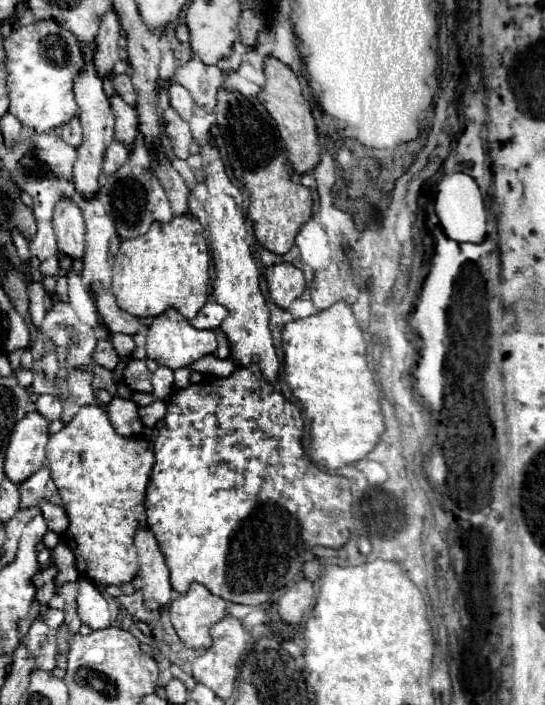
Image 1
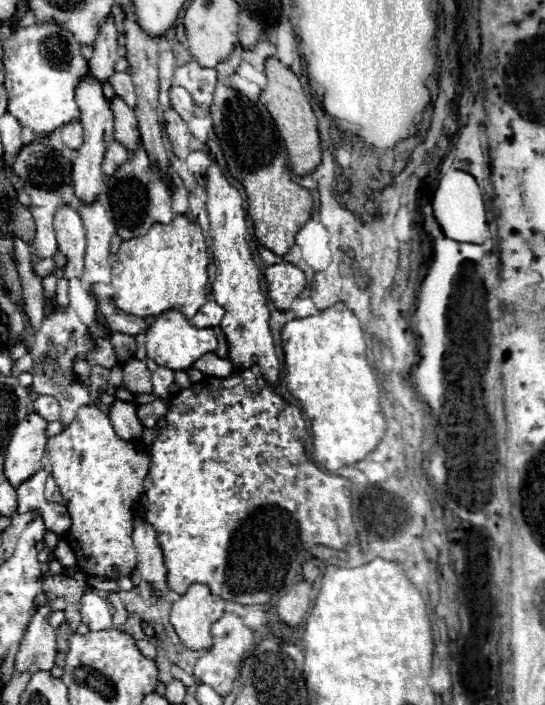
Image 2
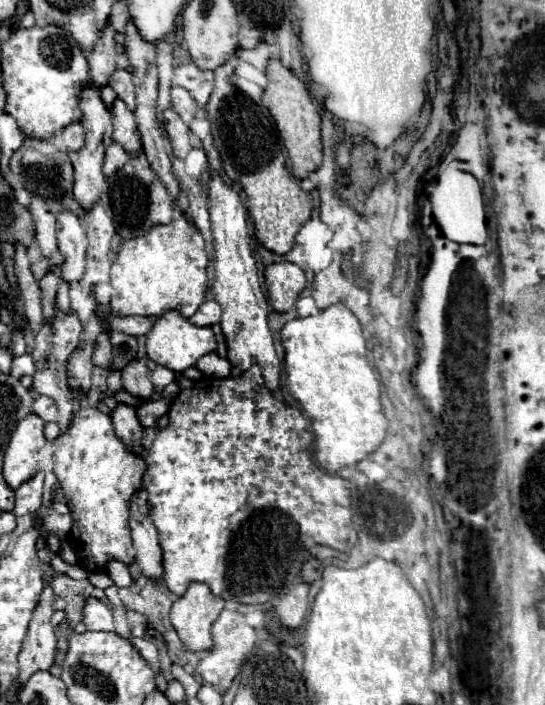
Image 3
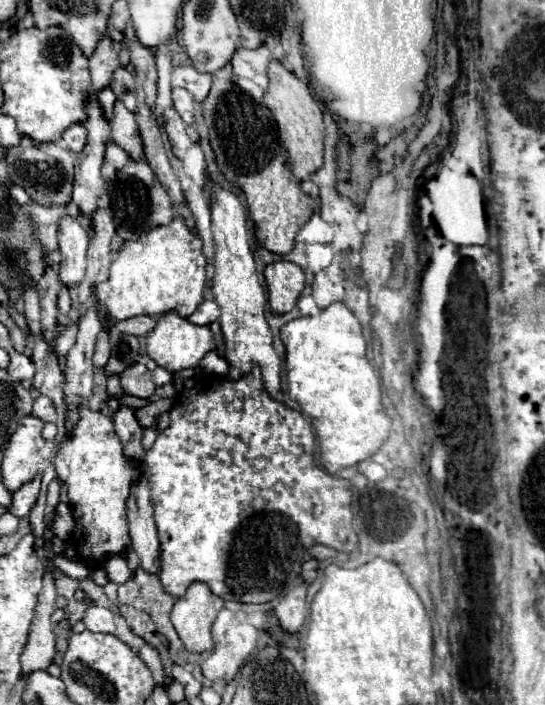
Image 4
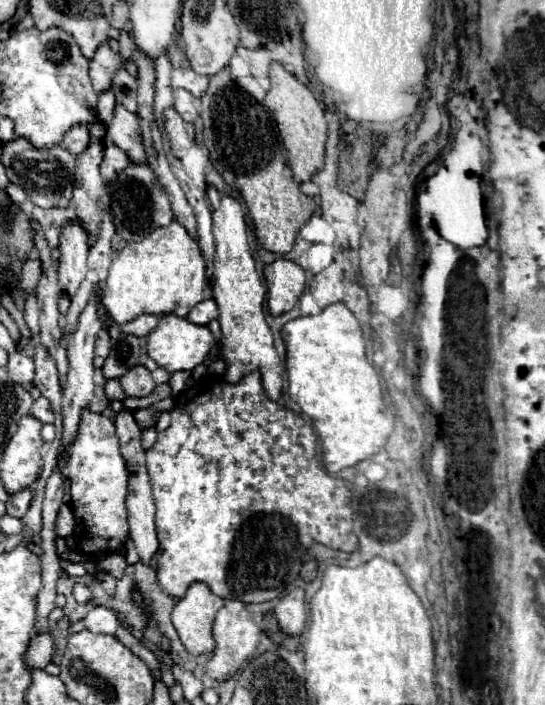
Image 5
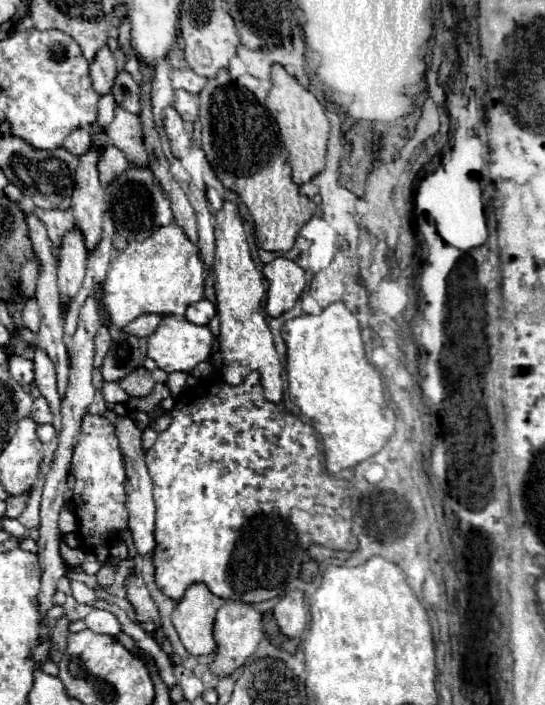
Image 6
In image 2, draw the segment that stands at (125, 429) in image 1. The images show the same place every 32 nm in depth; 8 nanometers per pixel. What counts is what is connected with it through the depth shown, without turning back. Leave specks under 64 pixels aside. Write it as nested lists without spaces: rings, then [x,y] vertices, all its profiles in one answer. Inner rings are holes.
[[[116,400],[114,406],[110,408],[110,420],[112,420],[112,426],[114,426],[116,434],[122,440],[128,440],[128,442],[134,442],[134,444],[140,442],[144,426],[140,424],[140,420],[136,416],[136,406],[134,404]]]

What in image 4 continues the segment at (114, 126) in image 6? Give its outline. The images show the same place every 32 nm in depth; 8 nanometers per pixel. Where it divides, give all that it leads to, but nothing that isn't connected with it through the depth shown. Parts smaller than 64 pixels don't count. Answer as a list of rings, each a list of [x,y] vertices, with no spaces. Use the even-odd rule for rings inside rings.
[[[116,102],[114,106],[110,128],[112,128],[110,140],[114,144],[120,144],[120,148],[124,148],[132,160],[142,160],[144,150],[142,150],[142,138],[140,138],[140,130],[136,124],[136,116],[134,112],[126,110],[122,102]]]

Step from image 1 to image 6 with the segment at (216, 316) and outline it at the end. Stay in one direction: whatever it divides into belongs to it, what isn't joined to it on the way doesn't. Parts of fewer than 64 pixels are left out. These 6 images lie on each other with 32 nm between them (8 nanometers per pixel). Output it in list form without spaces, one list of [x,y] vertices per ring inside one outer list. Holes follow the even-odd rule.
[[[200,300],[200,302],[190,304],[190,306],[186,308],[184,318],[186,318],[188,322],[192,322],[192,324],[206,326],[206,324],[214,318],[214,314],[216,314],[216,306],[214,306],[212,302],[208,302],[208,300]]]

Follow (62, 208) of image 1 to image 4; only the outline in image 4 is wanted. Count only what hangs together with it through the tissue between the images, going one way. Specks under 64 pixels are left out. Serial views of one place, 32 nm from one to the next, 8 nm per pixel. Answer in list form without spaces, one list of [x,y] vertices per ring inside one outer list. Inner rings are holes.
[[[66,216],[60,222],[60,282],[72,290],[80,284],[86,272],[86,250],[88,250],[88,232],[80,226],[76,218]]]

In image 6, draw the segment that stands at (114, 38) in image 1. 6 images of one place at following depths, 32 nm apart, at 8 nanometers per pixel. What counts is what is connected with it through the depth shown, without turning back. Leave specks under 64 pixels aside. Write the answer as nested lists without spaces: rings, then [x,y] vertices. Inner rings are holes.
[[[104,46],[104,48],[96,54],[96,60],[90,64],[92,88],[94,88],[100,96],[112,92],[116,74],[118,74],[118,70],[116,70],[116,60],[114,60],[110,48]]]

